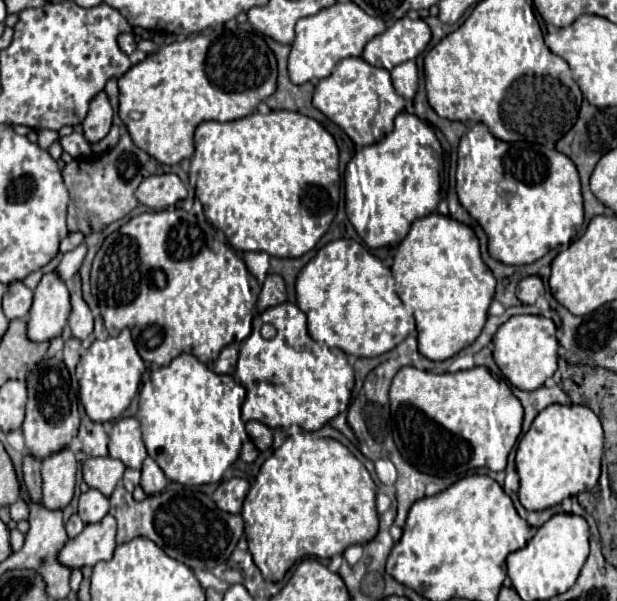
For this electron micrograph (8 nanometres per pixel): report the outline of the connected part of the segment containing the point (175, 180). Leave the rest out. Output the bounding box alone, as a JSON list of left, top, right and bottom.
[135,173,187,211]

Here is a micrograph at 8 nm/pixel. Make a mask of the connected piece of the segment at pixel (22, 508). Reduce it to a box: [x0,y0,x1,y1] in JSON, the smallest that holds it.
[11,499,29,521]

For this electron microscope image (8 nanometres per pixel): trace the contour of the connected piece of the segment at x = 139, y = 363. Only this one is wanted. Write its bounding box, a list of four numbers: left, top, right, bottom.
[77,329,145,423]

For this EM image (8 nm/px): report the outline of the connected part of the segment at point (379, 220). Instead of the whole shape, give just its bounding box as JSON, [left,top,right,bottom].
[345,113,441,247]

